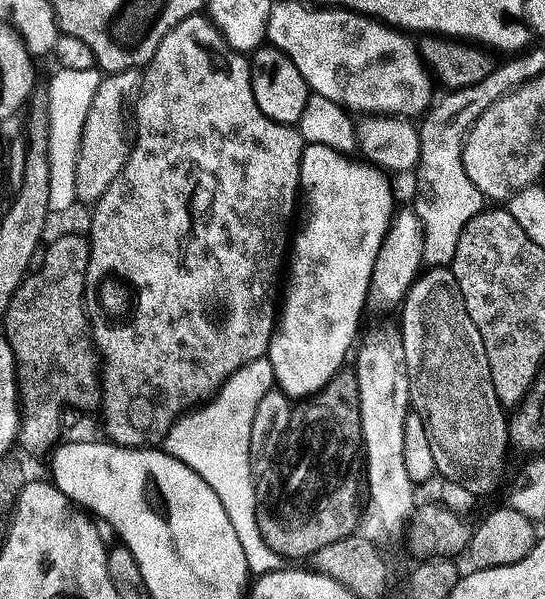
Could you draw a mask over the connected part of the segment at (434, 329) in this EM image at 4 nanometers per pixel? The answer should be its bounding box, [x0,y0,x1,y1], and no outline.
[400,267,510,486]

